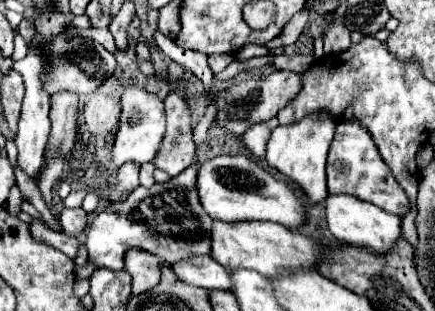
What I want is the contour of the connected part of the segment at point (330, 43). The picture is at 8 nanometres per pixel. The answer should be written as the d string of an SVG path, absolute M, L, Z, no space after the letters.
M336 23L336 25L332 25L332 29L326 31L326 35L324 35L324 53L326 55L344 51L348 45L350 45L350 31L348 29L342 31Z

